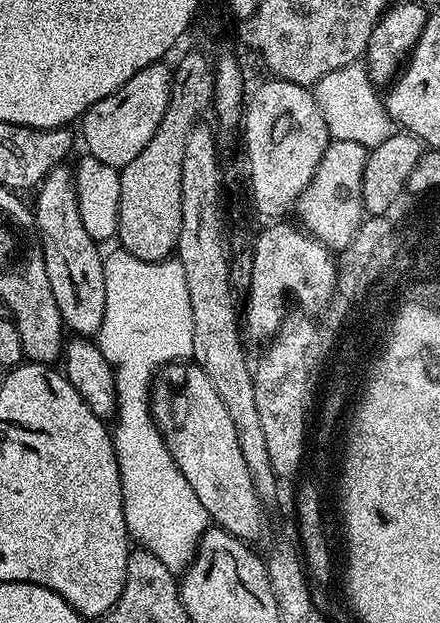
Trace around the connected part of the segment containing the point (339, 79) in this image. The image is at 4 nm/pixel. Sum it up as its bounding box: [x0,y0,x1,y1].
[313,62,397,149]

